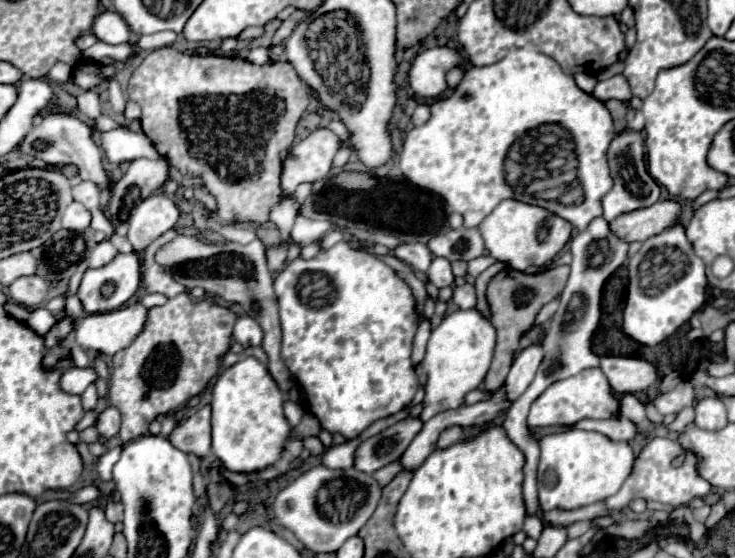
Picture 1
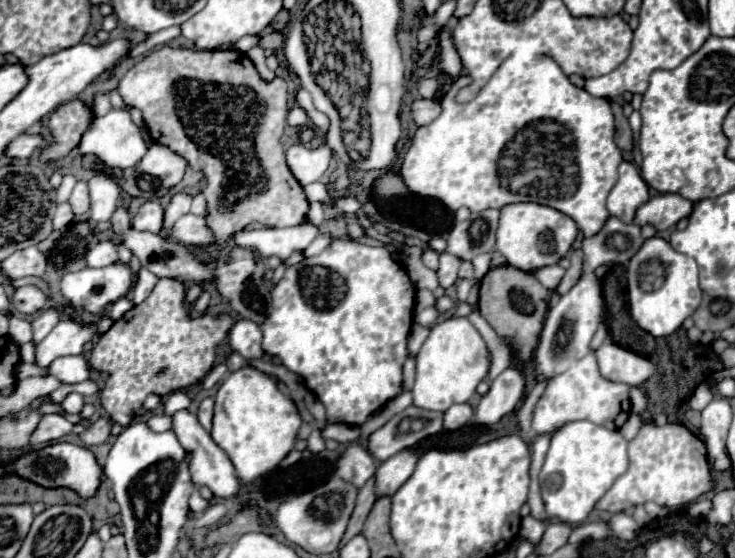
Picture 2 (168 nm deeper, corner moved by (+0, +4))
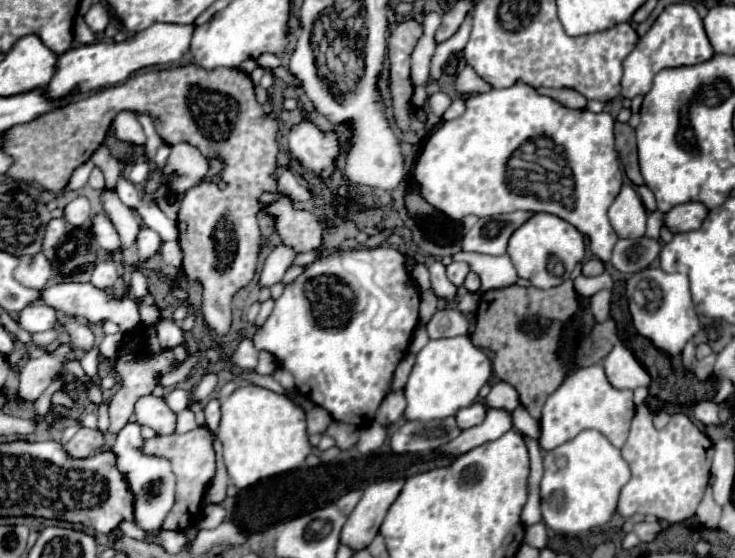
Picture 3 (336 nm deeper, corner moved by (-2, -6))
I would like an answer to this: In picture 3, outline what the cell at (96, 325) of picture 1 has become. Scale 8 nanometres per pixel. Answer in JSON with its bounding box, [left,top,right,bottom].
[17,344,71,402]

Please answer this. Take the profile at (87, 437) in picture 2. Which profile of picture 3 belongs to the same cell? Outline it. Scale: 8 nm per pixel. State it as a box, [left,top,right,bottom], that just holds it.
[65,428,103,458]

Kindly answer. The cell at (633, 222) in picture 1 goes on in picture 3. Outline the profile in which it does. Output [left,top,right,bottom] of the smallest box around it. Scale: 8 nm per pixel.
[663,202,709,234]

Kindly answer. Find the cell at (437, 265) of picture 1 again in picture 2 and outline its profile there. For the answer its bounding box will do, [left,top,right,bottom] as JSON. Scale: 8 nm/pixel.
[437,252,461,290]

